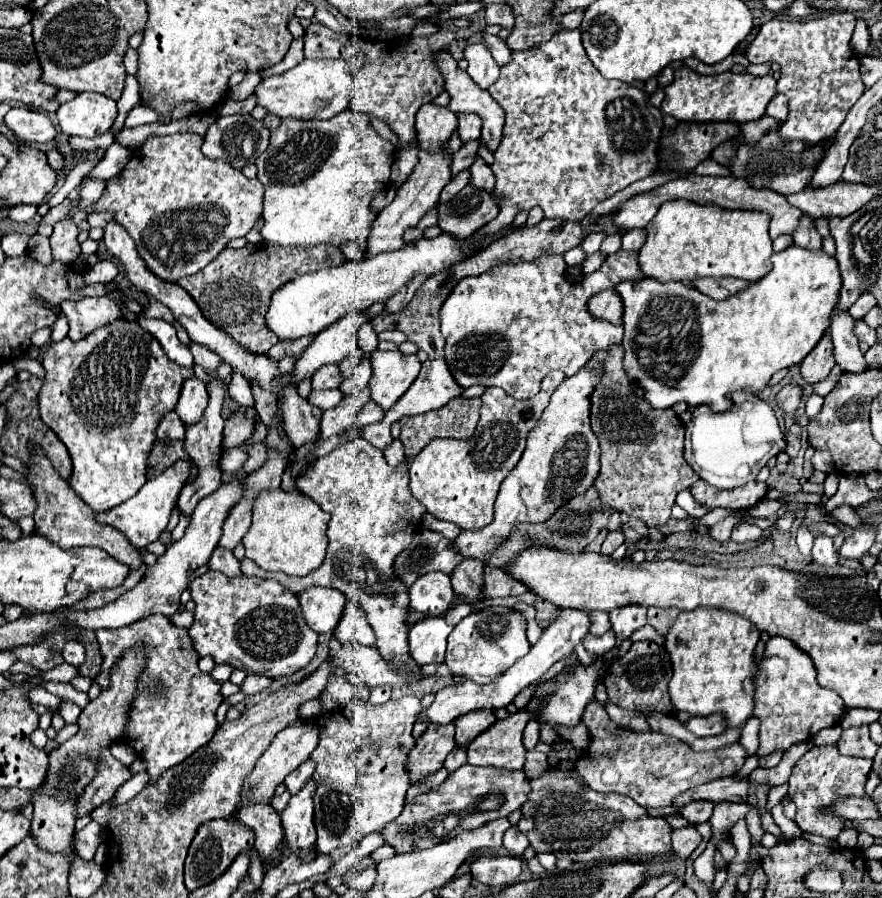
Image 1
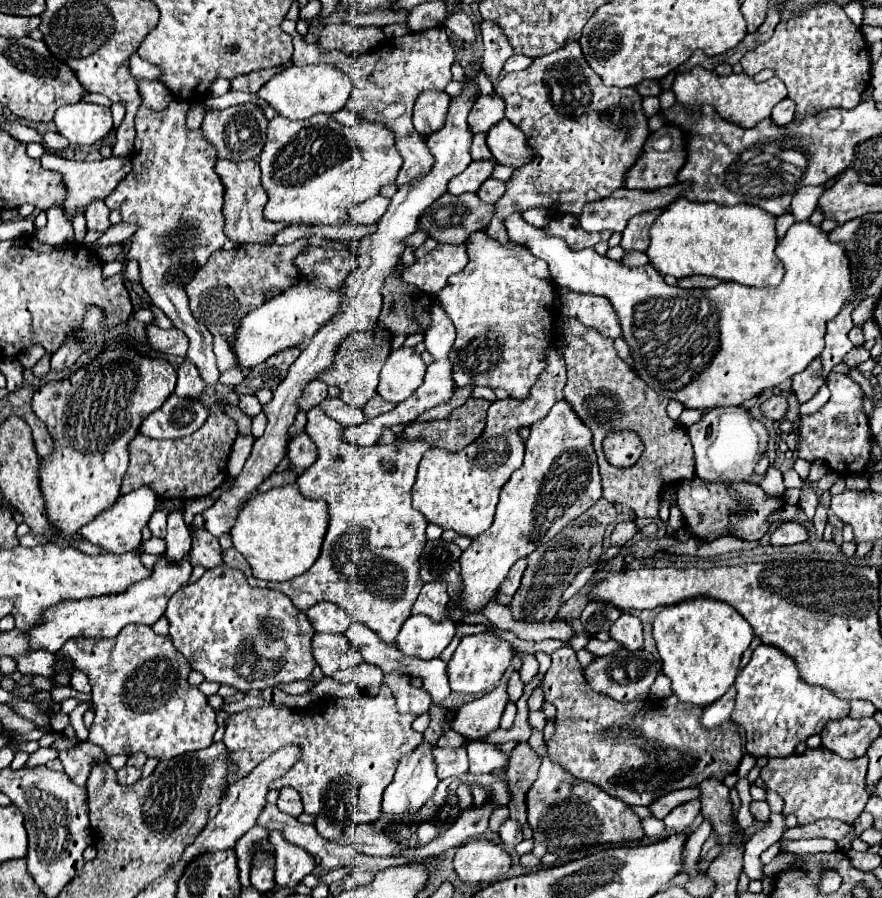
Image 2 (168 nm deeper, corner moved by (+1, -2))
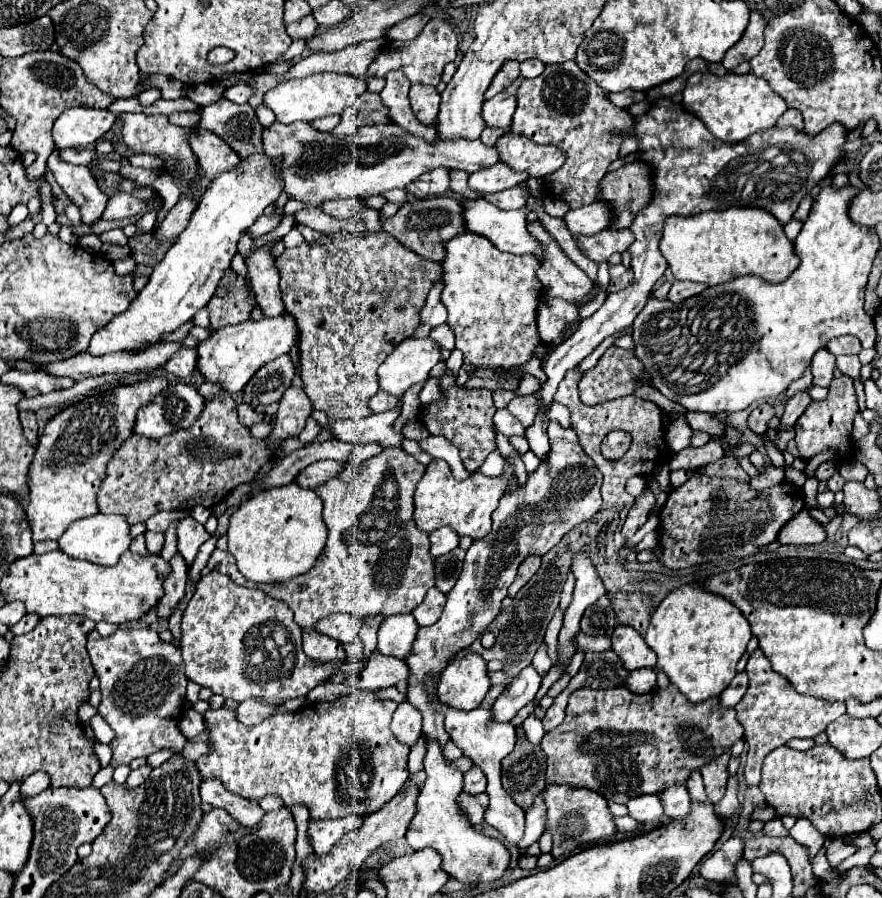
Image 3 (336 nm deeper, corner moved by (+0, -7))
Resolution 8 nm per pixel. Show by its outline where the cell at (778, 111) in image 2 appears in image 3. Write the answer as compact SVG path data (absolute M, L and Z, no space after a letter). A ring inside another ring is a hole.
M787 109L785 115L781 115L777 119L777 127L785 129L785 127L795 127L795 129L803 129L803 117L801 117L801 111L797 109Z

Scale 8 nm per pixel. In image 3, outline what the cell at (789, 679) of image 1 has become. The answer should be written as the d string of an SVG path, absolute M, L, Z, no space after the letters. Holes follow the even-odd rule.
M761 649L751 653L745 671L749 675L749 689L745 697L737 703L735 711L739 723L745 727L745 741L749 745L745 761L745 781L747 785L757 785L761 765L767 753L787 745L787 741L791 741L793 737L815 737L817 733L825 731L831 721L845 713L845 705L839 701L825 701L797 693L783 675L771 669L771 663Z

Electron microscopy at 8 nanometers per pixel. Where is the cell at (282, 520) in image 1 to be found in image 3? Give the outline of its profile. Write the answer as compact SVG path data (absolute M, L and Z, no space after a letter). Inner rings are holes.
M297 483L273 487L257 493L249 501L243 501L229 519L229 553L235 557L239 571L253 583L283 583L293 577L305 575L321 555L327 541L327 525L323 521L323 501L309 489L301 489Z

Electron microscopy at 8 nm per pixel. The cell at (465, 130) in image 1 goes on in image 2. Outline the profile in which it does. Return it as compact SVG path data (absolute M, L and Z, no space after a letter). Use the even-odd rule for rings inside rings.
M496 94L480 96L472 108L472 114L468 116L468 124L472 132L478 134L478 132L488 132L502 118L504 118L504 100Z

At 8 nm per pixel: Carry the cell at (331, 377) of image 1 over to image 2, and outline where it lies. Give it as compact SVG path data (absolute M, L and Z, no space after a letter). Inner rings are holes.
M312 380L306 384L306 388L302 390L302 396L298 398L298 410L302 412L308 412L310 408L318 406L328 394L328 386L320 380Z

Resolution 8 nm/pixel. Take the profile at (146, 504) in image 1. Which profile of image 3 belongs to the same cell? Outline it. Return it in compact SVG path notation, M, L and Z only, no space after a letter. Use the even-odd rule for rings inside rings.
M97 513L93 517L75 521L59 539L59 547L63 553L75 557L75 559L83 559L83 561L91 561L97 565L117 565L119 557L129 551L131 547L131 525L125 521L125 517L121 515L105 515L105 513Z

